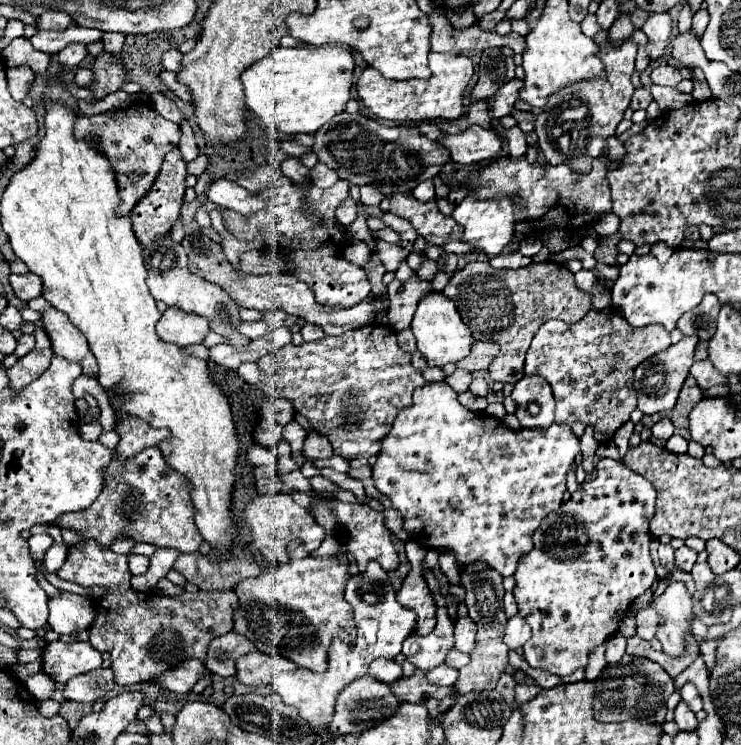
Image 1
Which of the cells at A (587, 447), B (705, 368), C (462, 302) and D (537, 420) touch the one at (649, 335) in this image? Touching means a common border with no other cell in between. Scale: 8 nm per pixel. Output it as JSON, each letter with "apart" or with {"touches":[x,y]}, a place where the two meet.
{"A":{"touches":[593,431]},"B":"apart","C":{"touches":[537,330]},"D":{"touches":[550,388]}}

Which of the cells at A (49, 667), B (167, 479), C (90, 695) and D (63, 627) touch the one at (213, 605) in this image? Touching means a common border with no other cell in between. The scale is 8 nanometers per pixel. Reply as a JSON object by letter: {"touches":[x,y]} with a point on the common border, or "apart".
{"A":{"touches":[94,647]},"B":{"touches":[97,541]},"C":{"touches":[113,675]},"D":{"touches":[94,615]}}

